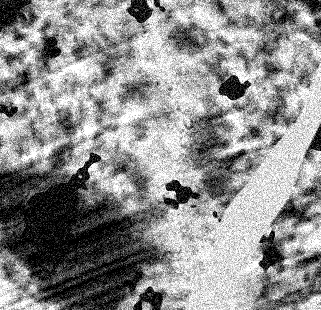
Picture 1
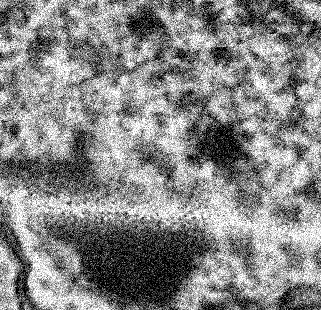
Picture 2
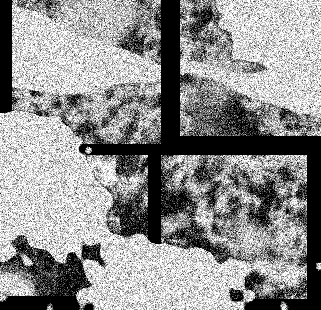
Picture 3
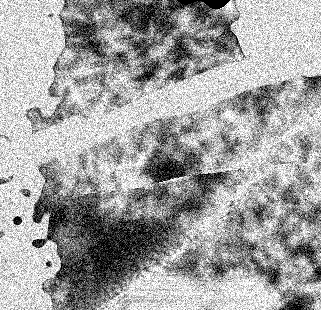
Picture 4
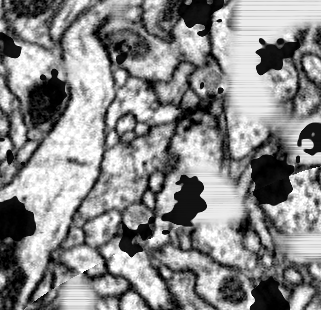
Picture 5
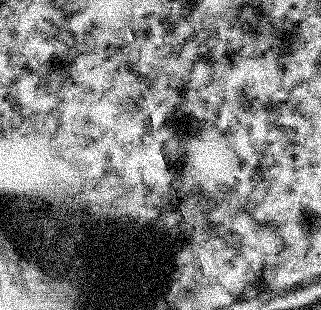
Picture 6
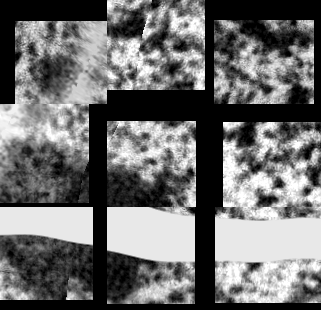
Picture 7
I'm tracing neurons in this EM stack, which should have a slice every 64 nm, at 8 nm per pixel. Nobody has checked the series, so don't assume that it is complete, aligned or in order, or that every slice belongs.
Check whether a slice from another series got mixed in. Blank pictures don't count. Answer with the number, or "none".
5

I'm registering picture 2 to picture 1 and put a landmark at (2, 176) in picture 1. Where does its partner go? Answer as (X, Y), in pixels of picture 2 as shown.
(20, 163)

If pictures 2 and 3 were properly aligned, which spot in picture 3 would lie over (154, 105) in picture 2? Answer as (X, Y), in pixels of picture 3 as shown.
(155, 87)

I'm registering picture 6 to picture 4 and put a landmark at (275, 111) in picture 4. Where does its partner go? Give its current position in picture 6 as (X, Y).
(296, 69)

